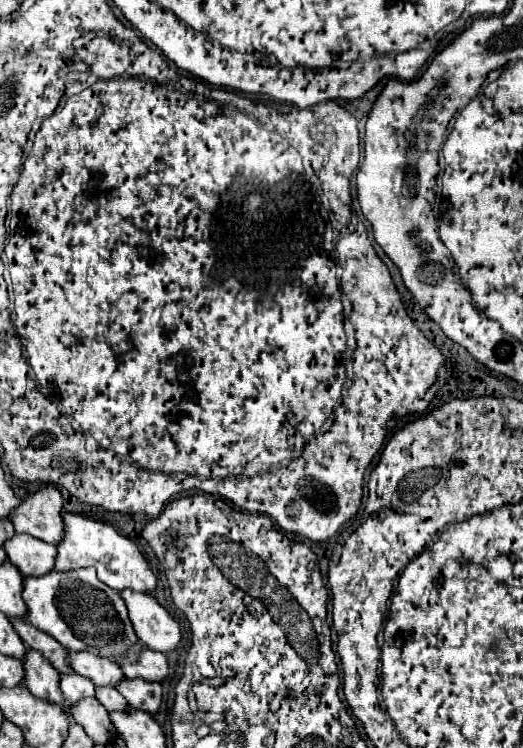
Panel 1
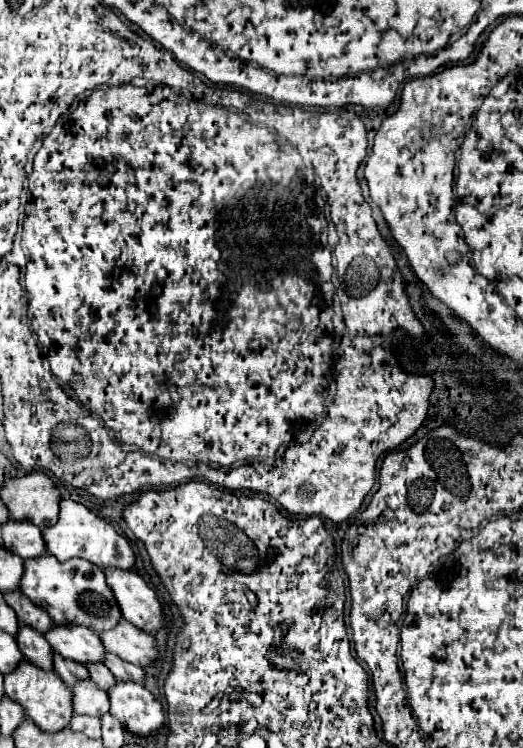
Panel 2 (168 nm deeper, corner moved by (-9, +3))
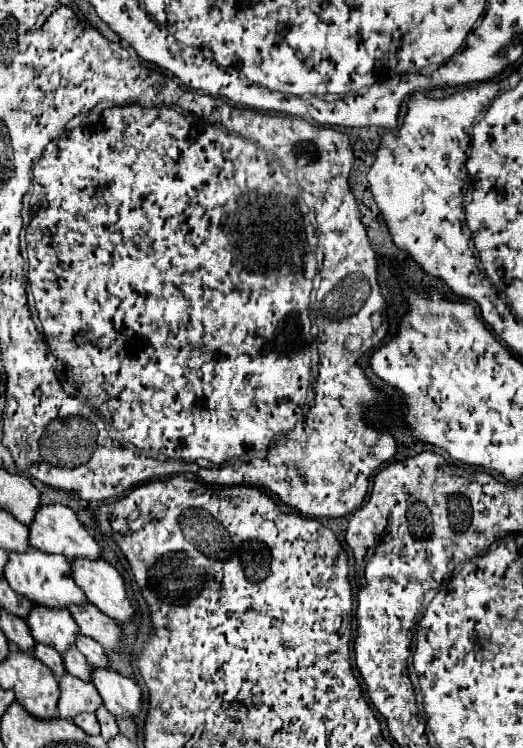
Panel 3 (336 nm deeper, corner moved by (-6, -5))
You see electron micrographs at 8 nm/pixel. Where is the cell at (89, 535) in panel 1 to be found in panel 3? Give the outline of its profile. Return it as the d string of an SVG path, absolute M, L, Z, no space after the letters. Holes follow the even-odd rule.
M61 503L39 507L35 521L29 527L29 541L35 549L39 549L43 553L51 553L51 555L65 555L69 561L85 559L85 557L89 561L103 559L103 547L93 539L93 535L89 535L89 531L77 519L75 511L71 511L69 507L65 507Z

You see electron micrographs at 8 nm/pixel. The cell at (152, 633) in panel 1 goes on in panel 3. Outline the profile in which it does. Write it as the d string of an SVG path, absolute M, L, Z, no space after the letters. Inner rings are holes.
M79 559L73 563L73 579L83 587L87 599L117 623L129 623L135 619L137 611L127 595L125 581L111 563L103 559Z

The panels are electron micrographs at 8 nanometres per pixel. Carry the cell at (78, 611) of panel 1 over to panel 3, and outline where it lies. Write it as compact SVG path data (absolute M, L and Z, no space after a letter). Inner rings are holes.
M33 547L27 553L11 553L7 569L5 569L5 579L15 593L29 597L35 605L53 607L53 609L69 609L71 605L81 607L87 603L83 589L73 581L71 561L67 561L63 555L39 553L39 549L33 549Z

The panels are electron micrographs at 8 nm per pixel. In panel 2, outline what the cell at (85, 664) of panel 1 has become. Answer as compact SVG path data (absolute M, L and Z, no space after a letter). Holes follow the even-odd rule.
M58 625L50 633L44 633L50 647L60 653L62 657L86 663L86 661L102 661L104 645L100 637L82 625Z

